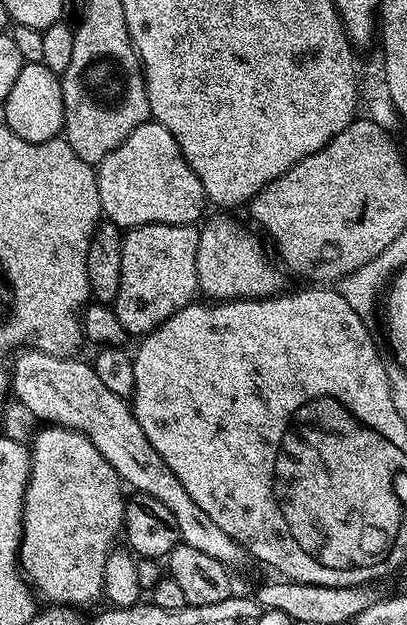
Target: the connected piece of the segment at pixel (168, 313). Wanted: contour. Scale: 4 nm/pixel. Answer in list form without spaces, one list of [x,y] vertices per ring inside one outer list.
[[[147,224],[135,226],[124,231],[123,244],[123,272],[117,298],[111,303],[111,308],[117,313],[119,324],[123,324],[126,335],[144,336],[151,330],[175,316],[175,312],[194,301],[193,294],[198,293],[197,269],[195,256],[199,252],[200,229],[196,225],[172,226],[171,224]]]

